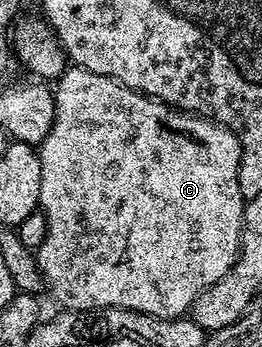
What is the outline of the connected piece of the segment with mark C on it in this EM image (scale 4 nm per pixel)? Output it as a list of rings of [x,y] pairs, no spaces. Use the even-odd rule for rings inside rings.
[[[70,64],[56,78],[53,89],[55,99],[55,123],[47,139],[39,147],[41,178],[39,179],[39,209],[45,215],[47,231],[43,243],[35,250],[37,269],[45,280],[45,289],[61,304],[65,311],[91,313],[95,309],[130,309],[159,319],[175,319],[186,316],[192,310],[195,299],[207,287],[219,283],[223,275],[233,270],[233,264],[241,256],[241,228],[245,222],[246,197],[239,191],[239,163],[241,144],[230,129],[217,125],[208,117],[183,113],[164,105],[155,97],[121,85],[112,77],[95,75],[83,67]]]

